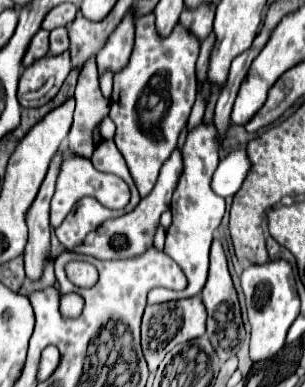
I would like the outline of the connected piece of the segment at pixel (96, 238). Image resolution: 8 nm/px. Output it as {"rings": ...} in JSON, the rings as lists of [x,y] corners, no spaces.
{"rings":[[[175,150],[175,152],[171,154],[171,158],[163,164],[161,174],[159,174],[159,180],[157,180],[155,188],[151,190],[151,194],[149,194],[147,198],[143,198],[143,200],[135,206],[133,212],[103,222],[97,230],[93,230],[93,232],[85,238],[85,242],[83,242],[81,246],[75,248],[75,252],[89,254],[89,256],[95,256],[95,258],[101,258],[101,260],[125,260],[125,258],[135,258],[135,256],[141,256],[143,252],[147,252],[147,248],[153,246],[153,238],[155,238],[155,232],[157,232],[157,226],[159,226],[161,212],[169,208],[171,194],[173,194],[173,190],[175,190],[175,186],[177,186],[177,180],[179,180],[179,176],[181,176],[181,170],[183,170],[181,152]]]}

